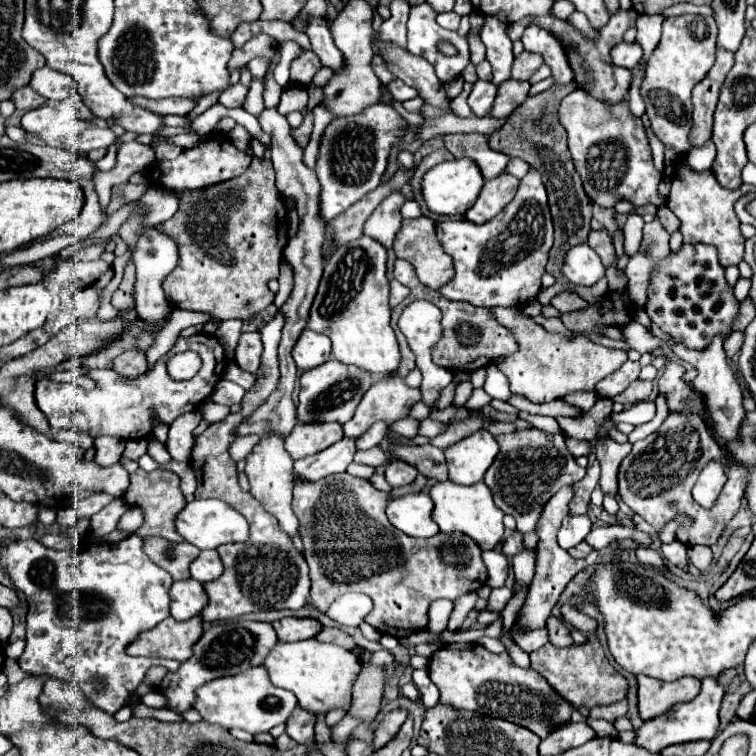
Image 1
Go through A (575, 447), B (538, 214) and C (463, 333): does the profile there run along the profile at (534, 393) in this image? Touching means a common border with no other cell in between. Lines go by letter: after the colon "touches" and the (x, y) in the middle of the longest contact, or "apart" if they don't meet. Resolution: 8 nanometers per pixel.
A: apart
B: touches (505, 306)
C: touches (505, 327)

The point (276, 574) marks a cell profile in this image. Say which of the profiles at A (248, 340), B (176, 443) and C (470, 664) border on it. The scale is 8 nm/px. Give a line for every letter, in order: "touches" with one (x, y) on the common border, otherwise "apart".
A: touches (261, 352)
B: touches (192, 449)
C: apart

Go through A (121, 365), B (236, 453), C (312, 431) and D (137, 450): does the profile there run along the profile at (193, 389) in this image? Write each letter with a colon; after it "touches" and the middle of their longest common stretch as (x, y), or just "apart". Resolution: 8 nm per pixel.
A: touches (126, 375)
B: apart
C: apart
D: touches (135, 439)

